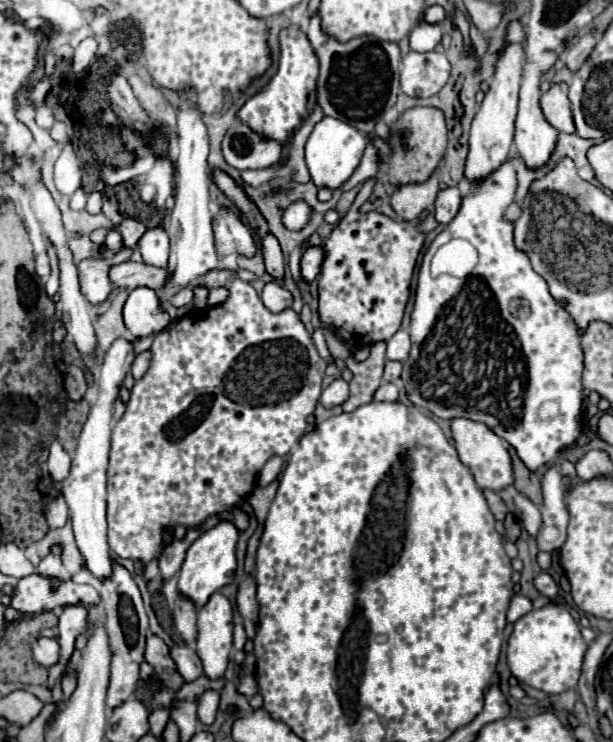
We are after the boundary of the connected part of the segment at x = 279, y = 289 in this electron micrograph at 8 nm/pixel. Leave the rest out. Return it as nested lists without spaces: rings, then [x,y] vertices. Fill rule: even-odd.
[[[270,281],[264,285],[264,291],[262,291],[262,303],[266,309],[270,309],[272,313],[280,313],[284,311],[286,307],[292,307],[292,293],[282,287],[280,283],[276,281]]]

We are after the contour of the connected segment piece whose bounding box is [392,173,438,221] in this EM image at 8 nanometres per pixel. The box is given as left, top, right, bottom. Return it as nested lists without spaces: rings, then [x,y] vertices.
[[[436,173],[420,185],[404,185],[392,195],[392,207],[402,219],[416,219],[426,207],[434,203],[438,191],[438,179]]]

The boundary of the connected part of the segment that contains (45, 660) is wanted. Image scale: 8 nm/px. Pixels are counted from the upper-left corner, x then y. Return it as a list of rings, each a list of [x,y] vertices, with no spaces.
[[[40,637],[36,643],[34,643],[34,659],[38,663],[42,663],[44,667],[50,667],[58,661],[60,657],[60,645],[56,639],[46,639],[46,637]]]

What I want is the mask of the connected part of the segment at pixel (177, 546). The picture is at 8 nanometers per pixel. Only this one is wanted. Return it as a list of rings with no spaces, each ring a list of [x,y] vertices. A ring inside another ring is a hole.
[[[212,516],[208,518],[199,529],[198,527],[188,529],[186,535],[184,535],[184,539],[174,539],[170,545],[166,545],[166,547],[162,549],[158,561],[160,561],[160,571],[162,571],[164,579],[172,577],[172,575],[182,567],[184,557],[186,557],[186,551],[188,551],[188,547],[194,543],[194,539],[198,539],[204,531],[214,527],[214,525],[217,525],[221,520],[220,518]]]

